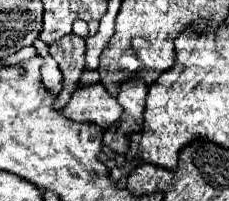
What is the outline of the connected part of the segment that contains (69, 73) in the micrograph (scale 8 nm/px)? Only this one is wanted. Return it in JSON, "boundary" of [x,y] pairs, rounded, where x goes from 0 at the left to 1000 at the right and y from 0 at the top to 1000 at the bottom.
{"boundary":[[[288,169],[245,209],[245,239],[218,239],[218,279],[253,308],[279,368],[279,448],[253,488],[253,537],[288,527],[314,458],[341,428],[349,368],[367,348],[367,269],[376,269],[376,189],[332,169]]]}

